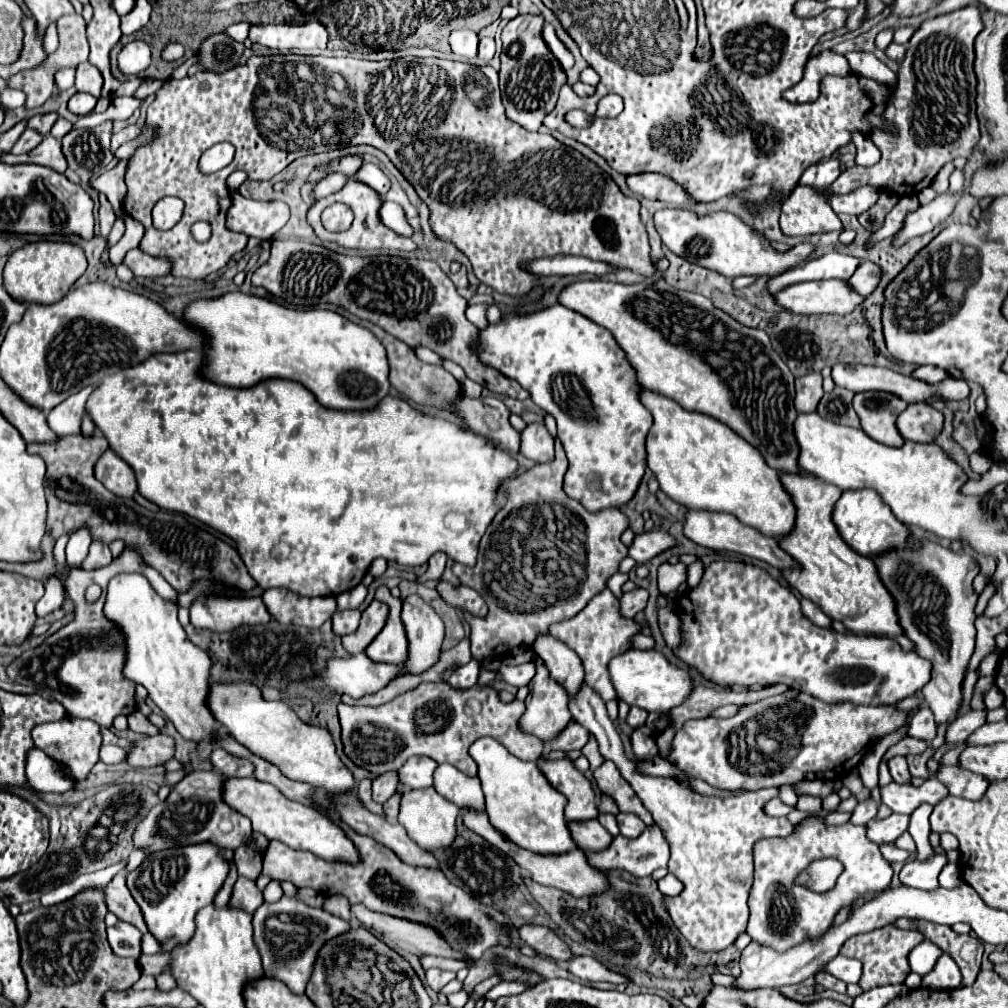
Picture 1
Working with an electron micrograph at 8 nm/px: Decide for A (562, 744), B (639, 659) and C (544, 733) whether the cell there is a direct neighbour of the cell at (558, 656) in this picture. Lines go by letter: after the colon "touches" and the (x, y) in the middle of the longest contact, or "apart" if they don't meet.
A: apart
B: apart
C: touches (553, 678)

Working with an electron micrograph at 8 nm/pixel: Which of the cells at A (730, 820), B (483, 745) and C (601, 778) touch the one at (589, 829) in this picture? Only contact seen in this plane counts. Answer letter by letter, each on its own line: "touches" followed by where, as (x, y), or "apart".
A: apart
B: touches (571, 835)
C: apart

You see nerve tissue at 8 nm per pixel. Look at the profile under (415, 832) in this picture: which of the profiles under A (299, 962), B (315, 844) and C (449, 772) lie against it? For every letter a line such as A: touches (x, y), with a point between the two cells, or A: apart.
A: apart
B: apart
C: touches (446, 798)

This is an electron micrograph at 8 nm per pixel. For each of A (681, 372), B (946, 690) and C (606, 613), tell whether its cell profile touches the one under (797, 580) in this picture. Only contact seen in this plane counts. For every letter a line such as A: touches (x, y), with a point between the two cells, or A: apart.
A: touches (791, 473)
B: touches (890, 593)
C: apart

